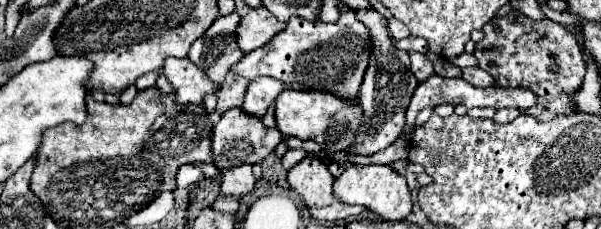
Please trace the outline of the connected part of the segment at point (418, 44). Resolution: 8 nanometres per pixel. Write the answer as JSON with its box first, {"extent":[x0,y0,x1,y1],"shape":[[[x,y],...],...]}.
{"extent":[398,36,428,52],"shape":[[[408,36],[408,38],[398,40],[398,48],[406,50],[406,52],[428,52],[428,42],[424,38]]]}

